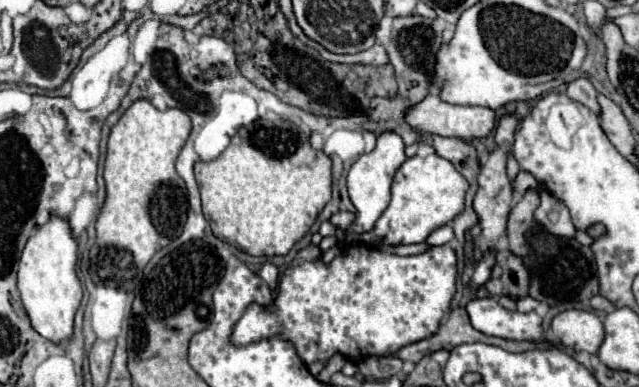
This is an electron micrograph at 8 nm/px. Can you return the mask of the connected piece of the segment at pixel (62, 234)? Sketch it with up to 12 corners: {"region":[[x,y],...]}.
{"region":[[52,216],[30,236],[18,290],[32,328],[70,340],[78,242]]}

